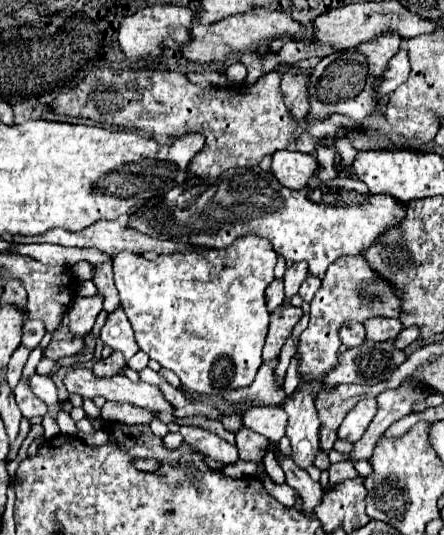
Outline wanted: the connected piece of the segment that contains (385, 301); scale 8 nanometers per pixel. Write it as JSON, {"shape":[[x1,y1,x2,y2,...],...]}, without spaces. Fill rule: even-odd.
{"shape":[[342,256,336,260,326,276,322,286,310,302,310,324,300,336,298,344,298,374,306,382,318,382,338,366,338,350,342,340,338,336,340,326,348,320,366,322,370,318,400,318,402,306,400,296,394,284,382,278,376,270,370,268,364,256]]}

